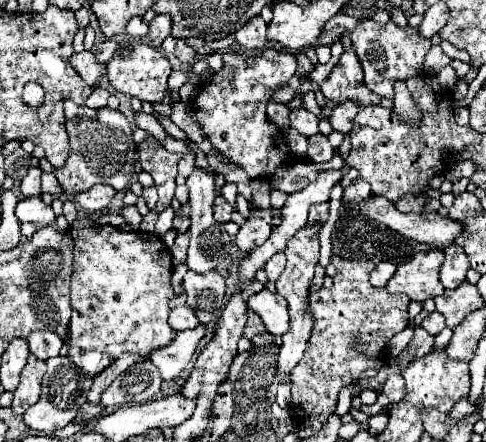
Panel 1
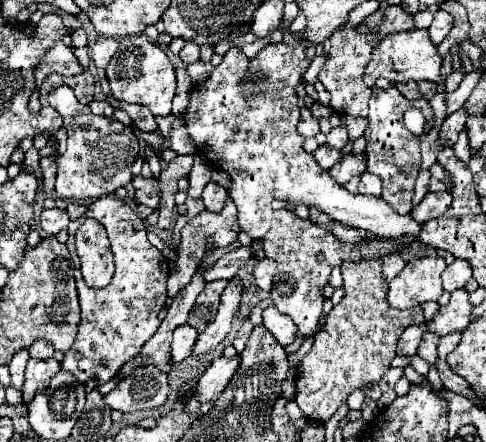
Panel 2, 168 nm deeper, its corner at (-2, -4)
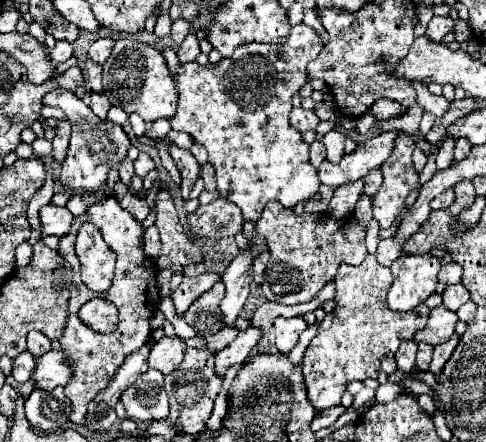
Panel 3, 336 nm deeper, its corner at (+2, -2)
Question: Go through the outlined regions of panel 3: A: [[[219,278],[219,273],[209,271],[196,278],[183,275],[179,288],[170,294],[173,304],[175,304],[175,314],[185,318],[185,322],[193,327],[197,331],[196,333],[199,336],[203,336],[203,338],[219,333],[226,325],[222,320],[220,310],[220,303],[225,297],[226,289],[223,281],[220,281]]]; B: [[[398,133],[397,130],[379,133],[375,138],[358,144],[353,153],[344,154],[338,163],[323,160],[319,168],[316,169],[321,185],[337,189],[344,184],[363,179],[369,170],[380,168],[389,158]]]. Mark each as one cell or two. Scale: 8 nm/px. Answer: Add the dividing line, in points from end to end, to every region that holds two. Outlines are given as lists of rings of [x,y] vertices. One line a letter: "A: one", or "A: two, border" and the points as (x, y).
A: two, border (219, 281), (217, 280), (201, 294), (187, 308), (183, 316)
B: one

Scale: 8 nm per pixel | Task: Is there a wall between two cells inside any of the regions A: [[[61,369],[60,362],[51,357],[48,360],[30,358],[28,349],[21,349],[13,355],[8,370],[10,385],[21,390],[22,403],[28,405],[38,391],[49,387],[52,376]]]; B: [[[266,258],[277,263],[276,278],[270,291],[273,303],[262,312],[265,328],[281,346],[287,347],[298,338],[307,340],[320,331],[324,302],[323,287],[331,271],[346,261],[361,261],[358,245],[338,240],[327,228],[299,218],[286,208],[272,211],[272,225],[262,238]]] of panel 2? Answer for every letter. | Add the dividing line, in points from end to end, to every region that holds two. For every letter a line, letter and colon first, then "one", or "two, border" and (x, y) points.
A: two, border (30, 358), (25, 364), (22, 389)
B: two, border (272, 304), (292, 320), (296, 328), (294, 333), (296, 339)

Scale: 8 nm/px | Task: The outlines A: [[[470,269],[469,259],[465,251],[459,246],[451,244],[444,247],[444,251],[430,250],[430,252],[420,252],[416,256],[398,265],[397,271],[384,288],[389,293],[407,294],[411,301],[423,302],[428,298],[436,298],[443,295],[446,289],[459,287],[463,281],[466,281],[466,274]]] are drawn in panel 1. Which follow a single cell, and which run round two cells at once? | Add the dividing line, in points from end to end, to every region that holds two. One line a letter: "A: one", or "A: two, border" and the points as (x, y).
A: two, border (444, 251), (444, 259), (439, 269), (439, 280), (445, 289)

